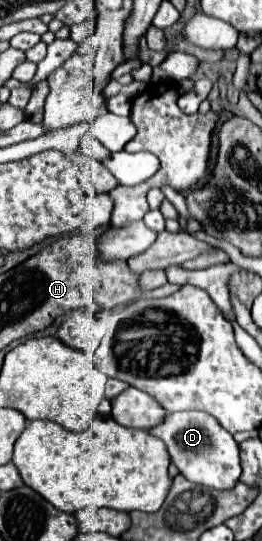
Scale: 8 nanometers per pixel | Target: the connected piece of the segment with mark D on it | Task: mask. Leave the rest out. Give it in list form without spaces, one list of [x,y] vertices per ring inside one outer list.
[[[204,411],[168,413],[160,425],[150,429],[150,433],[164,441],[170,461],[188,481],[220,491],[232,489],[238,483],[238,477],[242,473],[238,443],[234,441],[232,433],[228,433],[216,419],[212,419],[212,415],[206,415]]]

